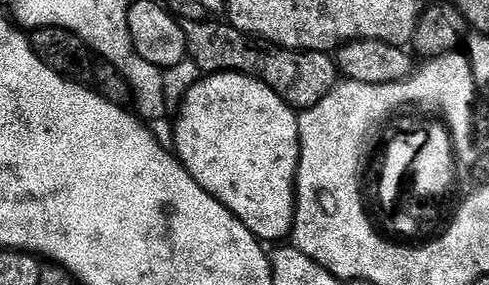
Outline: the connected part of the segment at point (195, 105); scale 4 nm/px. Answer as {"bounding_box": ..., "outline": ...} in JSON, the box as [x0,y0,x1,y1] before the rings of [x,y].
{"bounding_box":[173,73,299,245],"outline":[[[224,73],[200,78],[199,83],[193,85],[193,89],[189,89],[183,102],[179,104],[177,114],[179,114],[179,120],[175,123],[173,151],[184,169],[191,174],[193,181],[197,181],[197,185],[201,185],[205,193],[221,201],[221,205],[228,207],[264,244],[275,245],[286,240],[291,234],[291,226],[295,220],[295,174],[299,168],[299,115],[296,108],[289,106],[281,97],[277,97],[277,93],[273,93],[273,89],[269,89],[261,81],[250,79],[247,75]]]}

